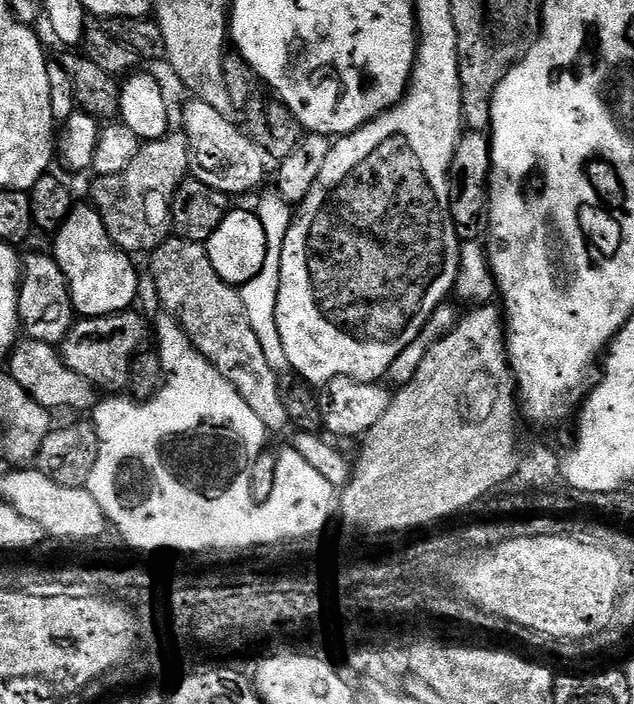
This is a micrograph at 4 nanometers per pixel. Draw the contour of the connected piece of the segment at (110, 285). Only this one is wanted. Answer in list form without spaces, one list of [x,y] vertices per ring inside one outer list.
[[[73,207],[54,240],[54,255],[62,274],[68,279],[72,307],[81,317],[113,316],[129,311],[135,305],[132,303],[140,292],[140,276],[132,265],[133,257],[116,247],[95,208]]]

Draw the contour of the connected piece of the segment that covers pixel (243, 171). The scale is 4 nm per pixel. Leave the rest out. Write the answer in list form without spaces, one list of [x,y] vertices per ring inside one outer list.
[[[195,98],[189,99],[184,108],[182,131],[188,140],[190,164],[195,179],[206,182],[214,190],[235,198],[243,192],[252,192],[264,180],[265,153],[253,142],[243,127],[240,128],[229,117],[218,114],[214,106]]]

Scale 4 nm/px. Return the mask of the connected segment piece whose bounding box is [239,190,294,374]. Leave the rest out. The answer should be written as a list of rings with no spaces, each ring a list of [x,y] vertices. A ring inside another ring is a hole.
[[[271,190],[260,200],[260,205],[254,208],[257,216],[262,222],[262,230],[266,230],[266,246],[268,247],[267,274],[261,274],[251,280],[249,284],[239,285],[242,302],[246,302],[246,310],[250,314],[250,326],[254,326],[254,334],[258,334],[258,343],[266,353],[266,362],[278,374],[289,371],[286,350],[282,346],[282,338],[278,334],[278,318],[276,307],[278,306],[278,286],[280,285],[280,255],[286,242],[286,234],[290,230],[294,219],[293,205],[289,204],[279,191]],[[268,275],[272,276],[268,276]]]

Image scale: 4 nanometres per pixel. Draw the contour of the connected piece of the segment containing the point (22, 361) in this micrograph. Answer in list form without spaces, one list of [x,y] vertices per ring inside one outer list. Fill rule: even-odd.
[[[25,339],[17,343],[6,368],[14,382],[18,382],[22,390],[29,392],[46,409],[69,408],[72,412],[88,414],[98,403],[98,392],[94,385],[80,374],[74,374],[74,370],[64,364],[63,355],[46,342]]]

